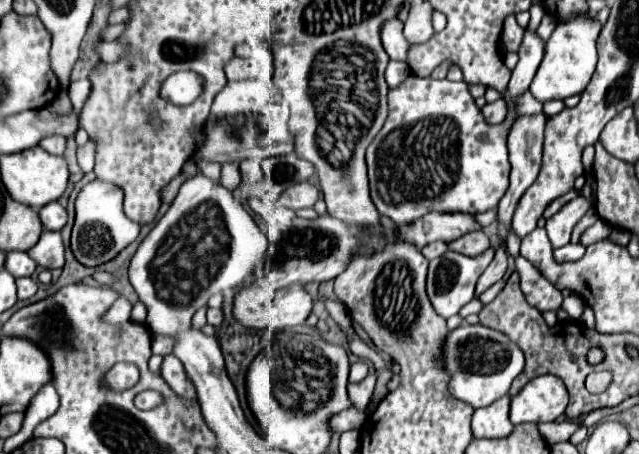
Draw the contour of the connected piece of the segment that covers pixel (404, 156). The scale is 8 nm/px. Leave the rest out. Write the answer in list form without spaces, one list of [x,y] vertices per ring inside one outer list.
[[[525,30],[523,42],[519,46],[519,62],[513,68],[511,84],[507,90],[507,106],[509,114],[507,120],[501,124],[487,124],[473,96],[463,82],[449,82],[449,80],[433,80],[433,78],[419,78],[409,76],[399,88],[389,90],[389,114],[367,148],[365,160],[369,170],[369,186],[371,186],[371,200],[375,208],[389,216],[397,226],[417,220],[427,212],[463,212],[463,214],[477,214],[497,208],[499,200],[507,190],[507,176],[509,176],[509,160],[507,160],[507,132],[515,120],[515,98],[525,92],[543,60],[545,42],[539,38],[537,32]]]

